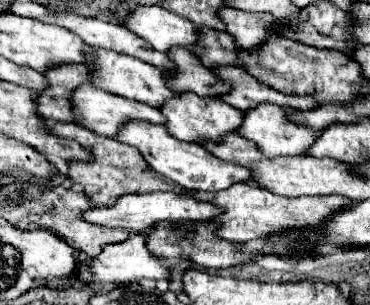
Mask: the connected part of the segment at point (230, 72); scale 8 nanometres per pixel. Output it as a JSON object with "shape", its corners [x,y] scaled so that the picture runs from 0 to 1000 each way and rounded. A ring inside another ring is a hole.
{"shape":[[[586,216],[586,223],[576,223],[576,236],[603,269],[624,275],[624,295],[586,321],[624,341],[630,354],[646,354],[651,367],[673,361],[695,341],[711,341],[711,334],[749,341],[765,354],[797,354],[797,361],[835,361],[835,354],[862,348],[835,315],[781,315],[732,282],[716,282],[695,256],[684,256],[673,236],[662,236],[657,223],[641,223],[641,216]]]}

